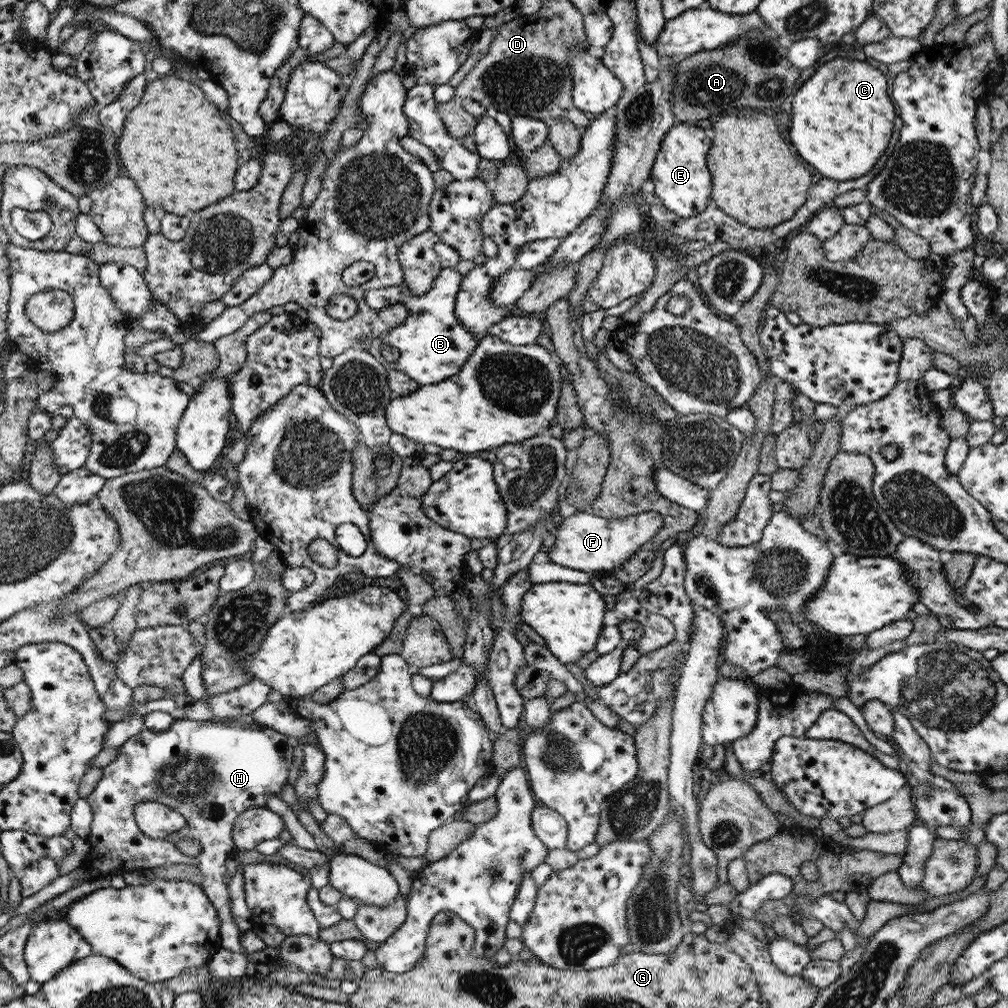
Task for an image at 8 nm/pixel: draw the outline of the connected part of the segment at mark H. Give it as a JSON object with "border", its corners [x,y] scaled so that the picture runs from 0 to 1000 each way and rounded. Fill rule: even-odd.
{"border":[[[238,711],[226,715],[200,715],[186,713],[174,713],[171,720],[163,726],[150,726],[141,724],[135,730],[131,730],[121,741],[118,750],[105,761],[101,773],[87,792],[91,803],[92,814],[89,818],[87,835],[89,846],[86,849],[85,870],[77,872],[71,881],[79,879],[89,870],[111,867],[122,867],[125,864],[137,862],[153,862],[155,859],[166,857],[191,858],[198,863],[201,871],[196,875],[210,897],[217,904],[220,911],[218,931],[221,933],[221,940],[230,944],[245,946],[244,941],[238,936],[240,924],[236,922],[230,907],[228,906],[228,886],[226,876],[222,869],[226,866],[223,855],[233,848],[234,840],[230,832],[230,820],[238,807],[244,803],[264,799],[266,789],[279,791],[279,783],[289,768],[290,747],[293,742],[292,735],[286,729],[279,728],[270,722],[254,717],[249,712]],[[141,795],[155,795],[167,799],[169,803],[177,805],[185,813],[185,818],[180,824],[175,824],[163,832],[151,832],[141,826],[133,812],[133,799]],[[182,830],[196,833],[200,838],[200,844],[196,849],[184,849],[179,845],[176,835]]]}

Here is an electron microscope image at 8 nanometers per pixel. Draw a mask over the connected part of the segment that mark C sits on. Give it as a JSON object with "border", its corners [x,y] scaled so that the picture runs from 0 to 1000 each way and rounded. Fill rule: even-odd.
{"border":[[[829,58],[810,69],[794,86],[786,102],[784,137],[792,153],[810,167],[813,176],[831,181],[863,171],[883,143],[889,109],[877,73],[860,60]]]}

